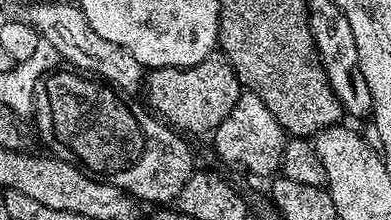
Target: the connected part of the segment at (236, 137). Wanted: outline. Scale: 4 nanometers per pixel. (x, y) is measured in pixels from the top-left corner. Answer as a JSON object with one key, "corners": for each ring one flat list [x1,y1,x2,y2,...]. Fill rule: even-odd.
{"corners":[[242,90,239,101,235,101,235,109,231,109,231,113,227,113,227,117,223,117,223,121,211,133,214,153,223,162,242,167,253,175,272,176,280,168,286,138,279,121,271,117,271,109,267,109,267,105,263,105,255,93,246,90]]}

